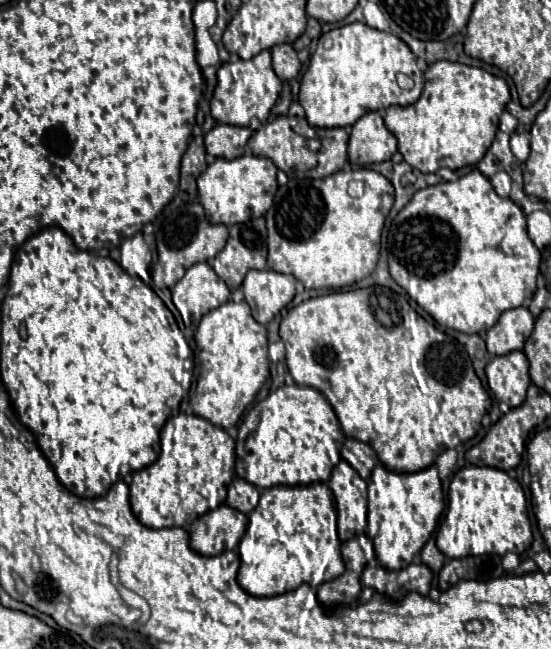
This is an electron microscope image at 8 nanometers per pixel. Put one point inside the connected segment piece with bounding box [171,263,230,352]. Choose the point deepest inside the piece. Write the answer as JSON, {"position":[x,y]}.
{"position":[200,290]}

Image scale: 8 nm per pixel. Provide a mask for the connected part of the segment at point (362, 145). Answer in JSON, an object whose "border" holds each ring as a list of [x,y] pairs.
{"border":[[[370,111],[356,121],[350,133],[348,159],[354,165],[388,161],[398,151],[396,137],[386,129],[380,113]]]}

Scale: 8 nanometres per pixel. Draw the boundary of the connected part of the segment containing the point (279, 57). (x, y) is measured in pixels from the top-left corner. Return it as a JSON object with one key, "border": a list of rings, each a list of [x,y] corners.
{"border":[[[276,45],[270,49],[272,53],[272,69],[280,79],[294,79],[300,73],[300,61],[292,45]]]}

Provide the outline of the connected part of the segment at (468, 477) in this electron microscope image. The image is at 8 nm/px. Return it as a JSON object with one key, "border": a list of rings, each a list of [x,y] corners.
{"border":[[[464,467],[460,469],[448,491],[448,513],[440,523],[436,535],[438,549],[450,559],[464,559],[470,555],[508,551],[522,555],[532,545],[532,529],[526,513],[526,497],[518,481],[508,473],[492,467]]]}

